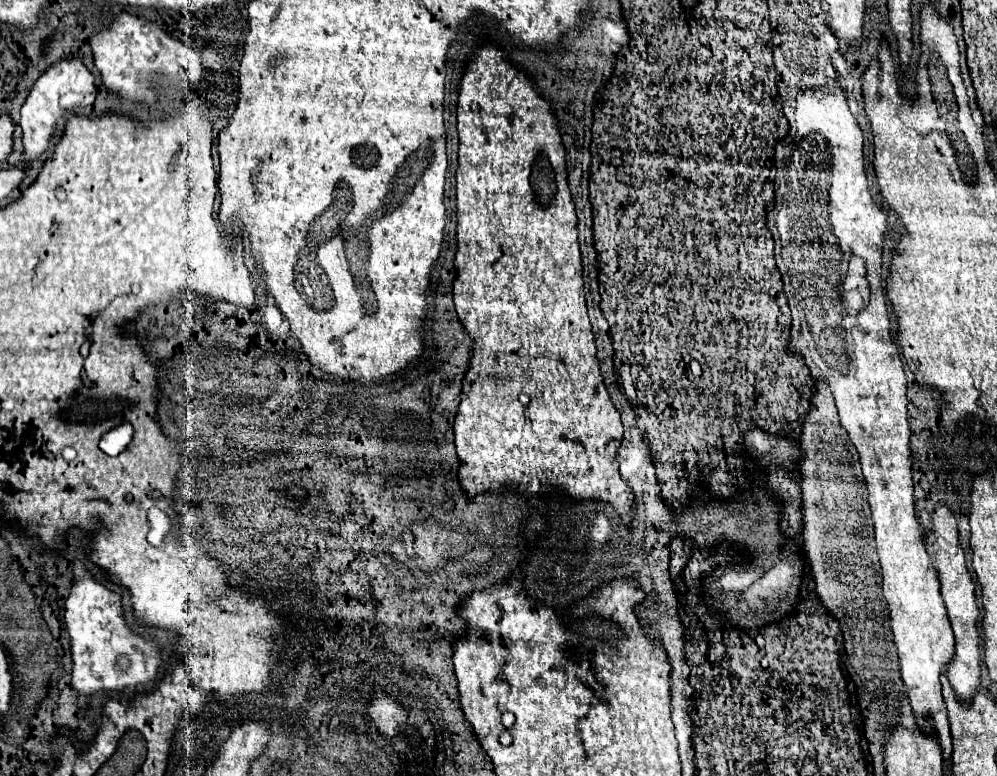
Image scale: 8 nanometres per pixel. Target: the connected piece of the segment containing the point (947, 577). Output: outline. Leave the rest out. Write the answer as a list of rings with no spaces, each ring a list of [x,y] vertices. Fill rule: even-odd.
[[[939,504],[931,516],[933,520],[933,554],[935,554],[935,568],[937,568],[937,576],[941,582],[941,596],[945,600],[945,608],[947,608],[947,616],[955,634],[955,656],[953,656],[953,664],[949,664],[949,684],[953,686],[955,698],[963,704],[963,706],[971,706],[973,704],[973,696],[979,690],[979,674],[981,674],[981,654],[979,654],[979,630],[977,630],[977,622],[979,622],[979,606],[977,606],[977,598],[975,598],[975,582],[971,578],[971,572],[965,564],[965,552],[959,544],[957,538],[957,520],[953,516],[953,512],[949,510],[949,506]]]

